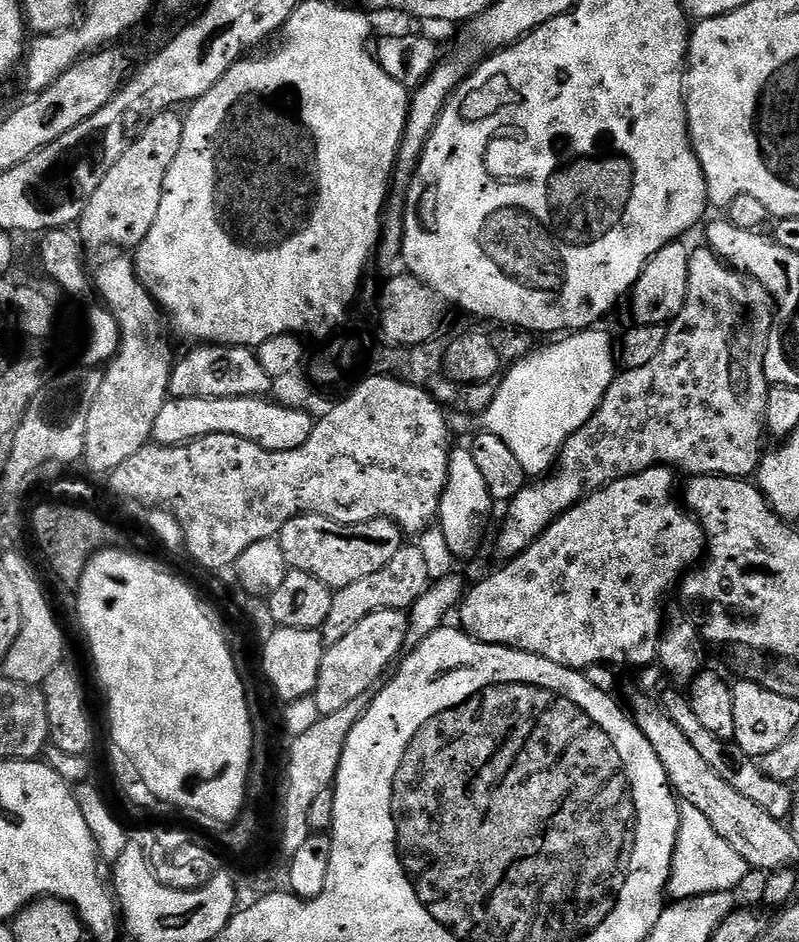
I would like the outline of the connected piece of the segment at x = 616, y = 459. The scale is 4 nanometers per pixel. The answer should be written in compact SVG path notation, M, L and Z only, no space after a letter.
M701 246L697 252L695 249L689 255L688 261L690 262L688 296L684 299L684 305L680 313L667 325L666 342L662 342L658 354L654 354L654 358L650 358L650 362L646 362L646 366L642 366L638 370L630 370L629 372L621 371L612 379L612 384L606 390L606 394L602 398L602 402L600 403L600 407L597 408L596 413L561 446L552 471L547 473L539 482L525 484L524 489L514 499L507 501L508 517L505 518L504 525L500 528L500 537L496 540L496 548L504 555L504 558L518 556L521 552L527 550L556 521L556 517L561 516L563 512L569 512L572 507L586 499L592 492L597 492L598 489L604 488L608 484L612 484L616 480L621 480L627 476L637 476L639 472L645 472L647 468L671 466L676 470L685 468L688 474L698 476L735 476L737 478L751 477L756 469L759 468L762 449L765 447L766 402L768 401L768 390L770 387L768 374L764 367L764 359L768 353L768 335L772 333L774 301L768 295L768 291L761 288L755 280L725 264L707 246Z

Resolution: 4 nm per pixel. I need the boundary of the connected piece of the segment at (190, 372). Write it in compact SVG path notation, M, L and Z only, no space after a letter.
M201 343L193 352L177 359L172 365L169 393L175 399L182 398L264 398L269 395L274 384L273 377L262 370L255 351L251 348L231 348L229 344Z

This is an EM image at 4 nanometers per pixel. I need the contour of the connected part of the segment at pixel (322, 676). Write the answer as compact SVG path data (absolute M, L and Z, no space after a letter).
M378 610L374 614L366 614L366 618L362 618L362 622L358 622L350 634L346 634L346 638L338 638L338 642L325 647L314 691L317 713L329 716L354 702L354 698L369 695L385 679L384 671L397 663L407 644L407 611Z

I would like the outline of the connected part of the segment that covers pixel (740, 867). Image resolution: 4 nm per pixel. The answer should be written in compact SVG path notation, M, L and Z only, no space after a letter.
M680 804L680 829L672 859L672 876L668 880L666 889L667 895L673 901L689 900L695 896L709 896L711 892L732 892L740 885L742 878L746 878L749 871L742 854L738 854L738 850L734 850L734 846L730 846L730 842L726 842L726 838L722 838L722 834L718 834L714 826L710 826L706 814L701 814L695 806Z

